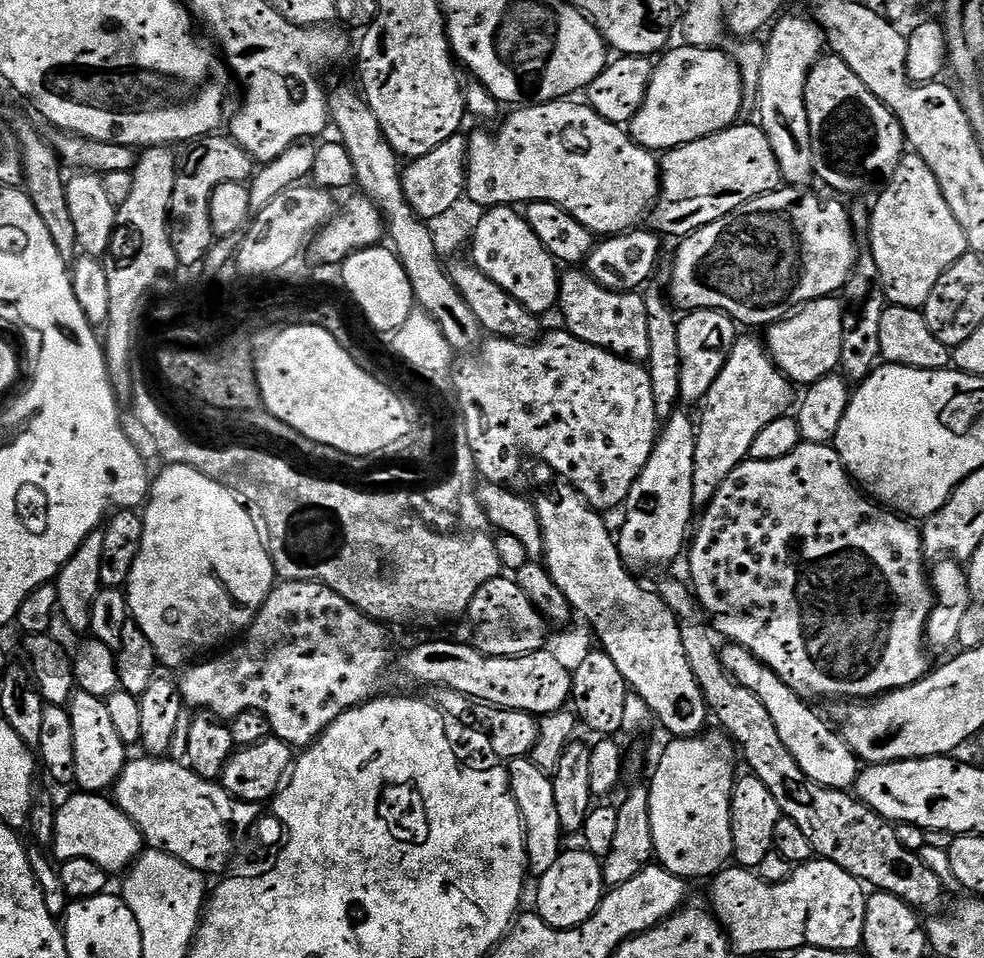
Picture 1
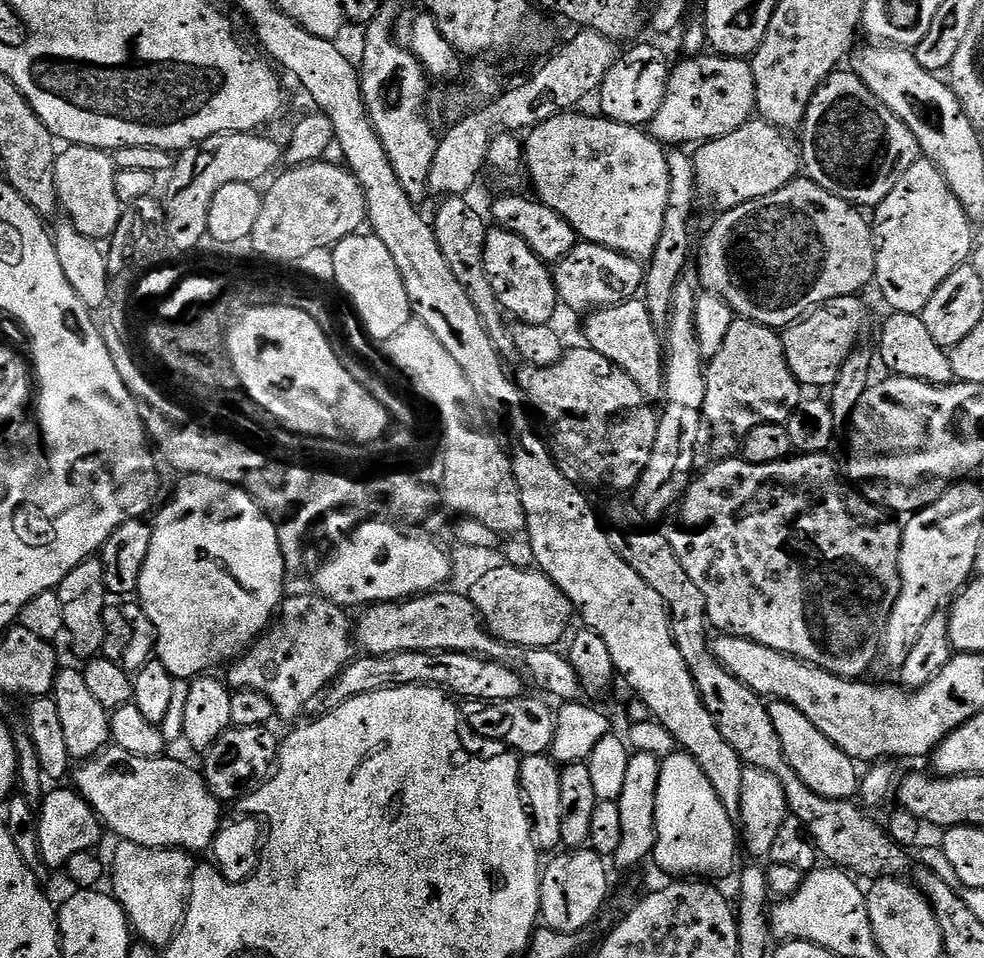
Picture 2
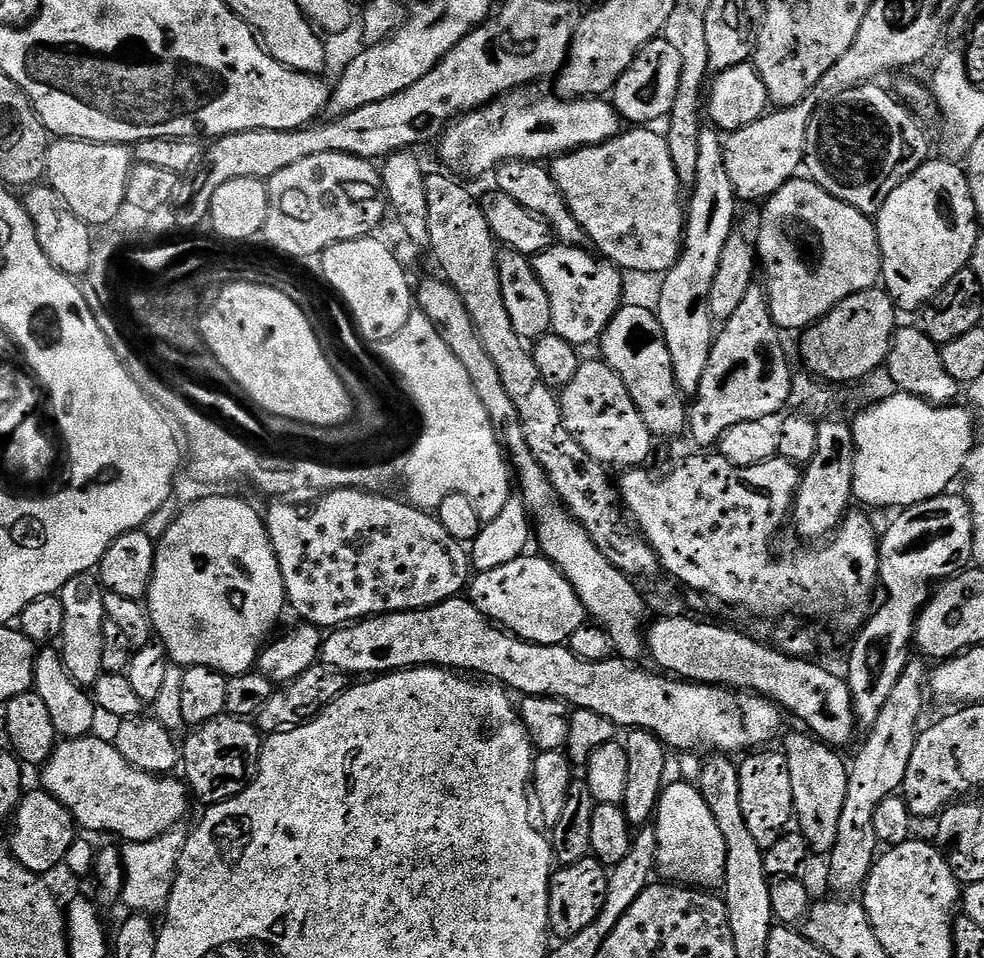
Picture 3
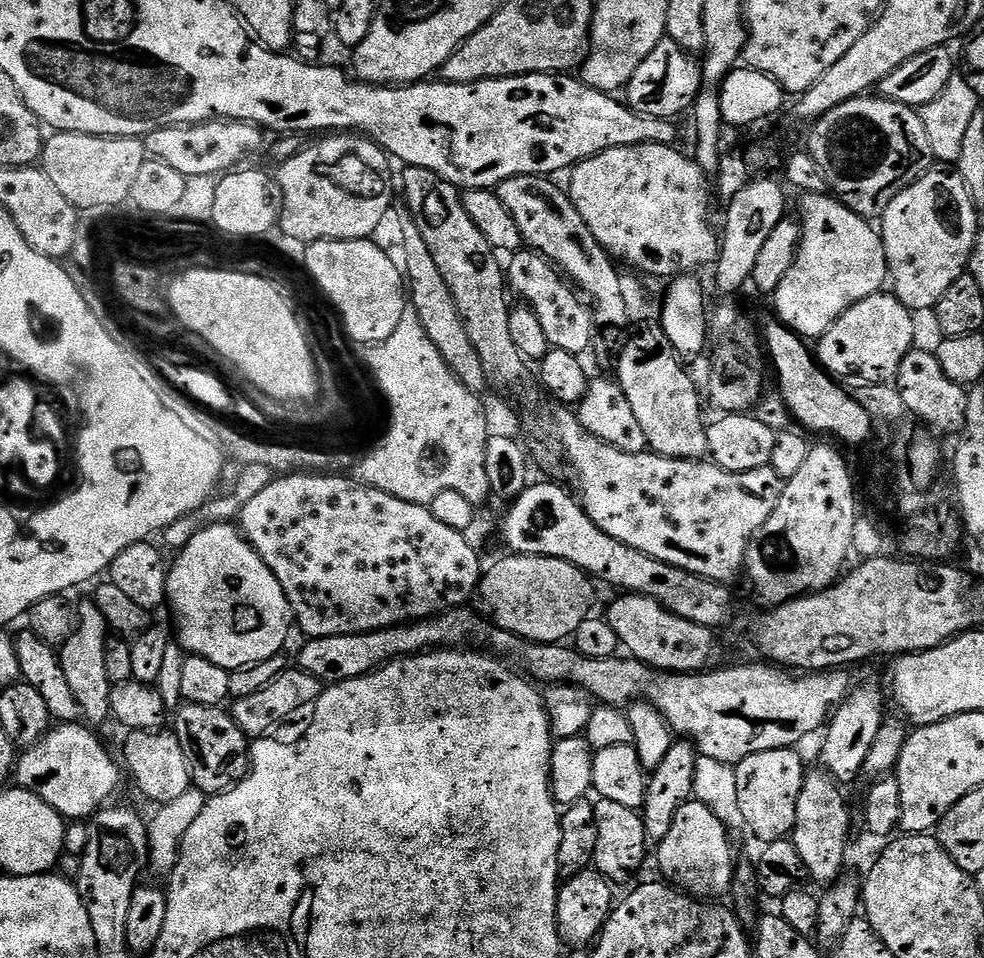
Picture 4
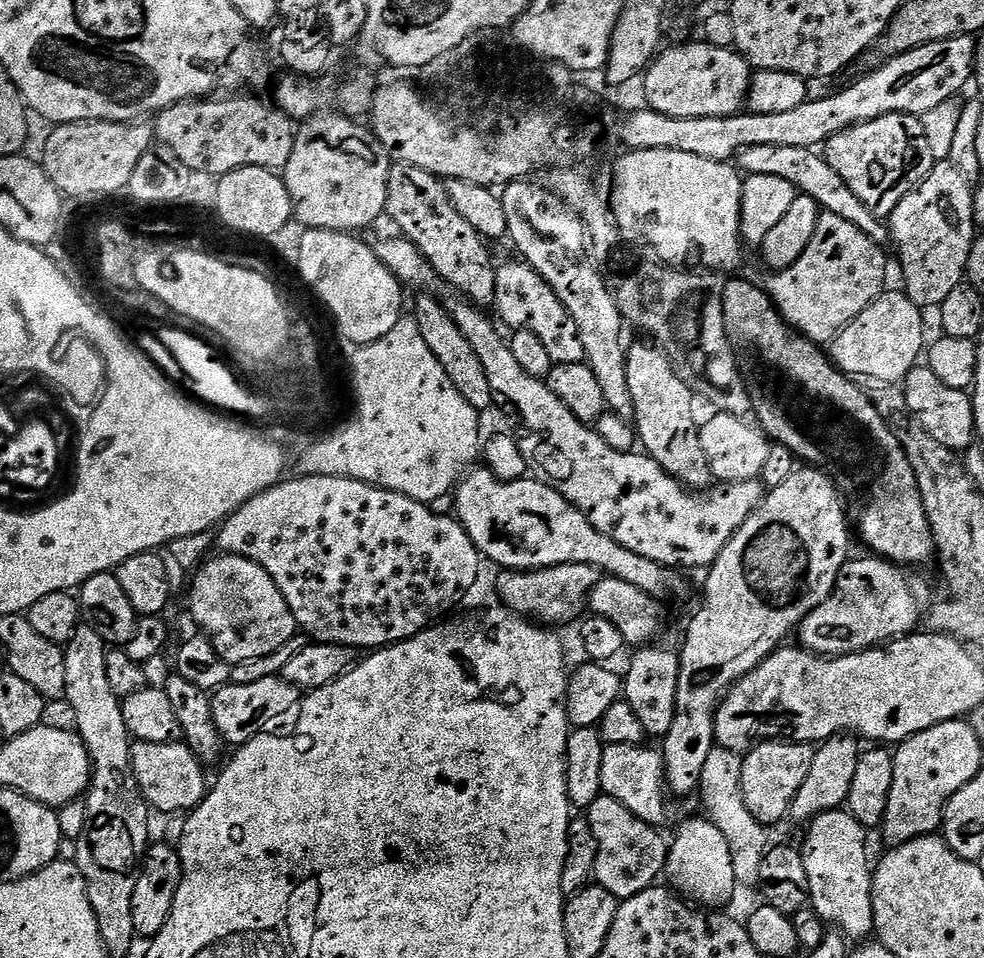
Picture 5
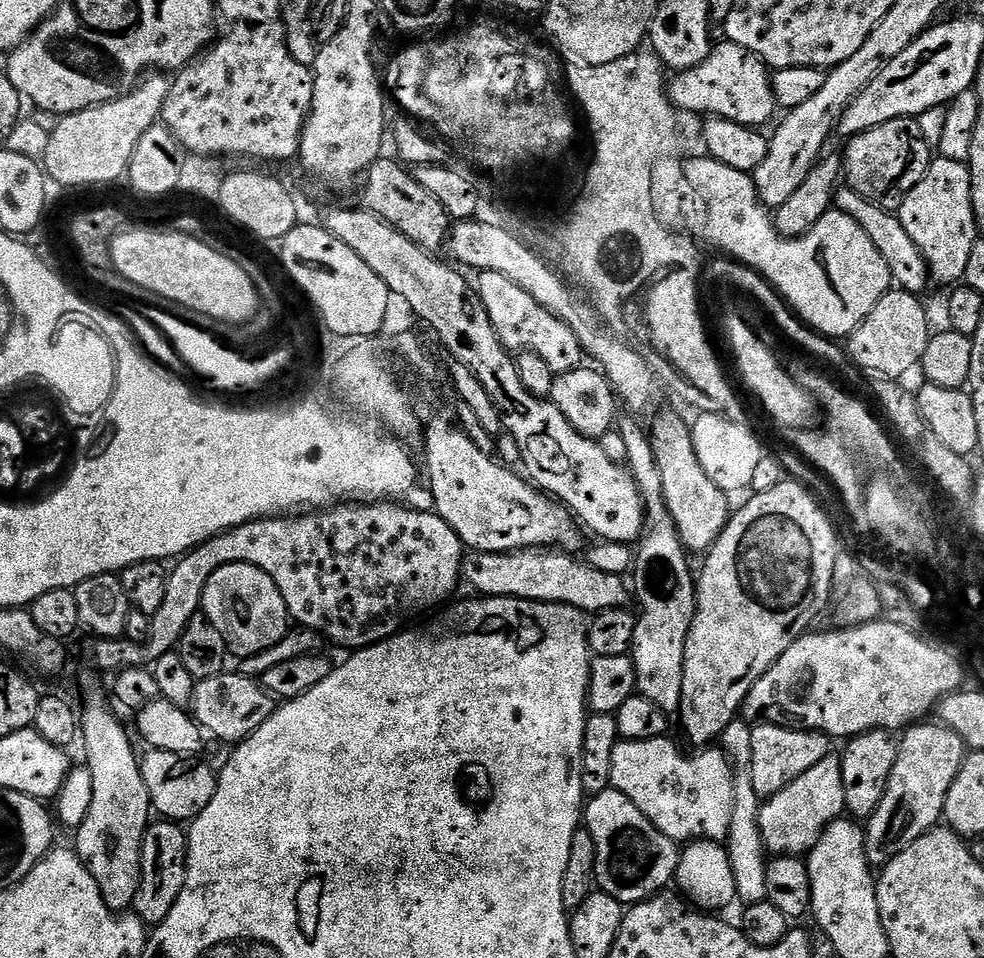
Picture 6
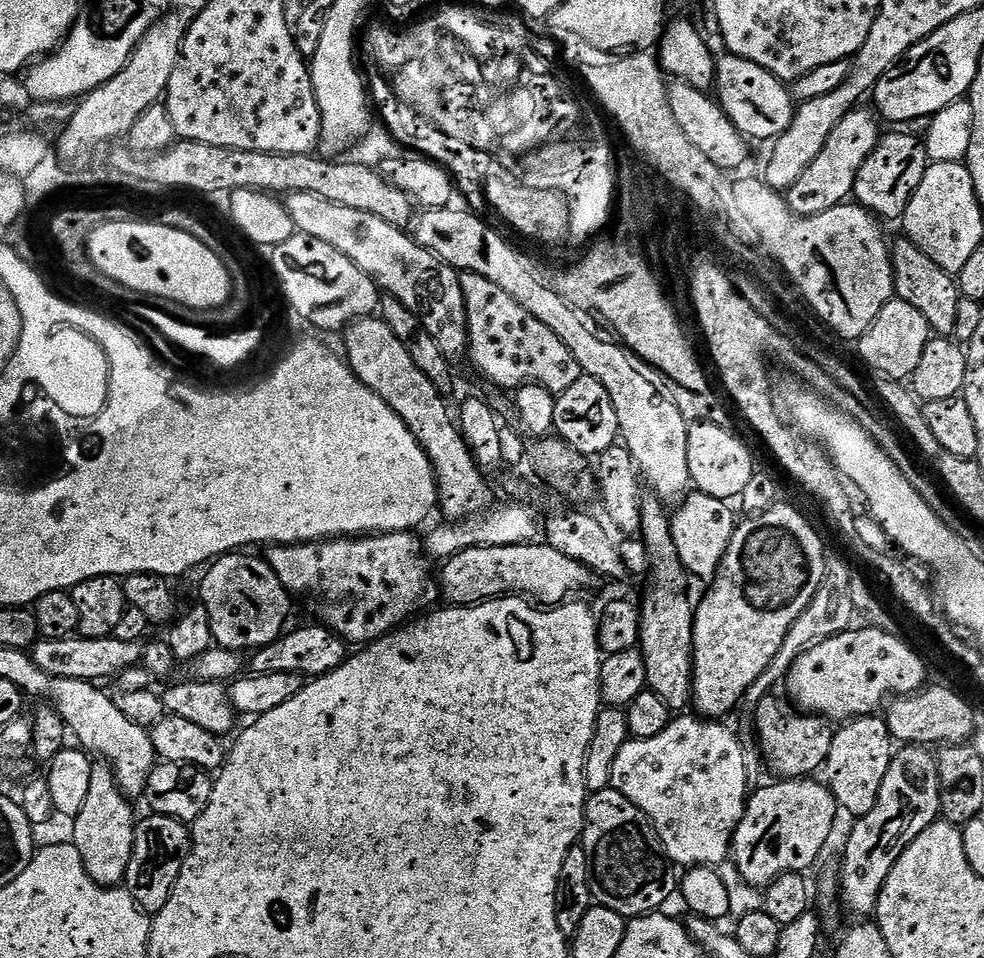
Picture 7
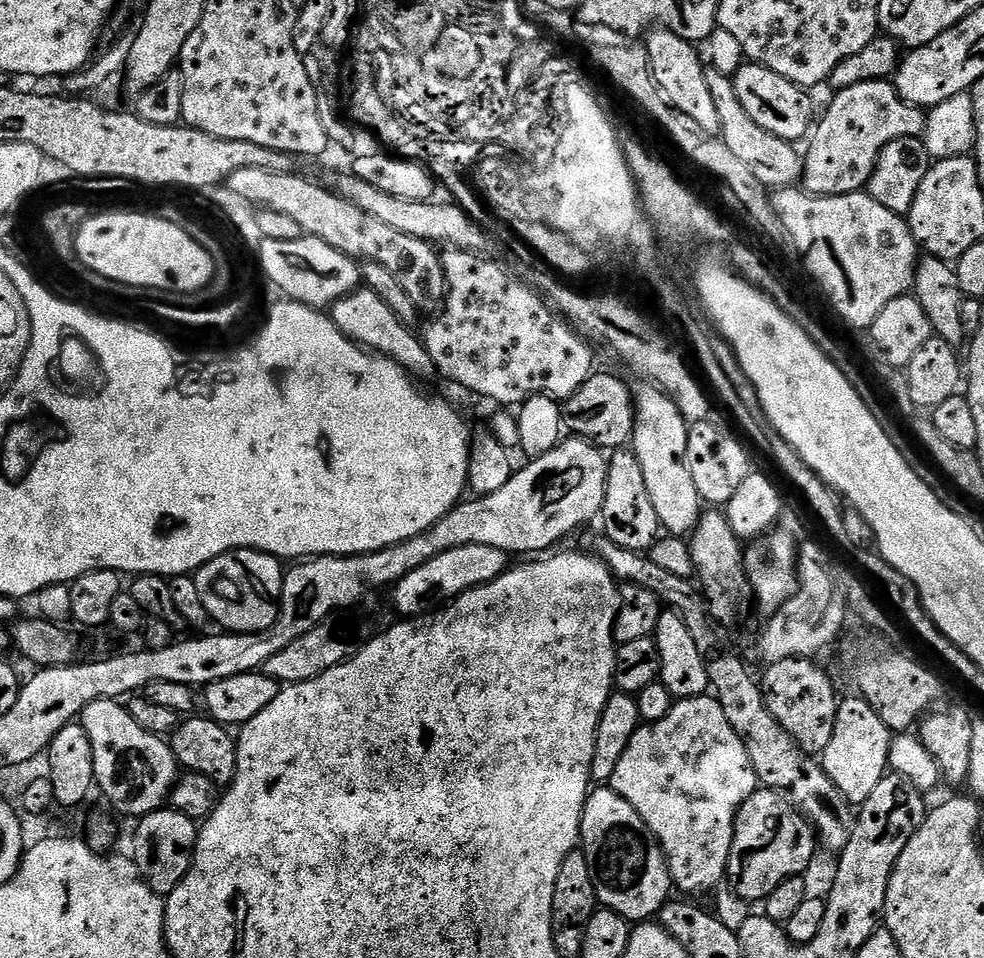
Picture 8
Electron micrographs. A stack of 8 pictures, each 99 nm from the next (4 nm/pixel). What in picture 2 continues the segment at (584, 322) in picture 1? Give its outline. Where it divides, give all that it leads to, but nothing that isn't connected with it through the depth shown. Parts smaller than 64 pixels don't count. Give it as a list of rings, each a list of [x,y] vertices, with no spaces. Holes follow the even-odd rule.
[[[629,299],[607,308],[597,308],[587,319],[583,343],[602,354],[602,358],[610,358],[614,366],[630,374],[630,378],[634,378],[638,390],[642,390],[647,400],[663,401],[665,349],[658,329],[650,322],[650,310],[646,310],[643,299]]]

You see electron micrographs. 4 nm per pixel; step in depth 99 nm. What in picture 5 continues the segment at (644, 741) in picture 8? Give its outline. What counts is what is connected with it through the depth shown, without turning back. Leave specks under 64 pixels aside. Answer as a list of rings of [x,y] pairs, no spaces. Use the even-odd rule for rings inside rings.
[[[635,744],[634,746],[607,745],[602,754],[602,786],[603,795],[614,798],[630,810],[642,822],[653,826],[668,816],[668,804],[664,801],[666,781],[664,778],[664,757],[659,751],[651,752],[648,746]]]

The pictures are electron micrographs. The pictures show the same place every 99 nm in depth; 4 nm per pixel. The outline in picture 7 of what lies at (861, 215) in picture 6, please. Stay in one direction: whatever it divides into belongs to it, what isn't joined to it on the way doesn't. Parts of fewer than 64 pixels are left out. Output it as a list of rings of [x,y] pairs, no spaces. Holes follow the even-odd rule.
[[[893,239],[890,244],[892,253],[892,273],[894,274],[895,299],[910,302],[922,318],[926,318],[929,329],[941,337],[948,338],[954,333],[954,321],[957,320],[958,302],[961,300],[960,286],[957,277],[951,272],[942,270],[938,262],[922,254],[913,240]]]

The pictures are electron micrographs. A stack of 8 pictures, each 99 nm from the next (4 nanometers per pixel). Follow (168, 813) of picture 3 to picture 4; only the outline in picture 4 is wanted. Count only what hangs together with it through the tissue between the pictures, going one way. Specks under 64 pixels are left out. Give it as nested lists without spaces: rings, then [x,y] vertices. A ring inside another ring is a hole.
[[[80,722],[53,727],[33,748],[19,753],[15,787],[25,788],[46,802],[68,822],[84,822],[96,815],[120,788],[122,768],[91,727]]]

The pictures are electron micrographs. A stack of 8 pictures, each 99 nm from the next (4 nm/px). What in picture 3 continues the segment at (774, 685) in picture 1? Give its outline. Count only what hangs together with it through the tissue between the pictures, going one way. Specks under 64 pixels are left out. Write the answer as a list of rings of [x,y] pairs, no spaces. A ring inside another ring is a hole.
[[[803,731],[790,732],[783,737],[782,751],[788,760],[790,786],[794,786],[792,803],[794,816],[798,824],[800,820],[799,831],[808,839],[808,847],[813,853],[828,854],[838,838],[839,818],[842,816],[843,804],[846,802],[849,765],[846,760],[844,764],[843,758],[836,753],[839,751],[835,747]]]

